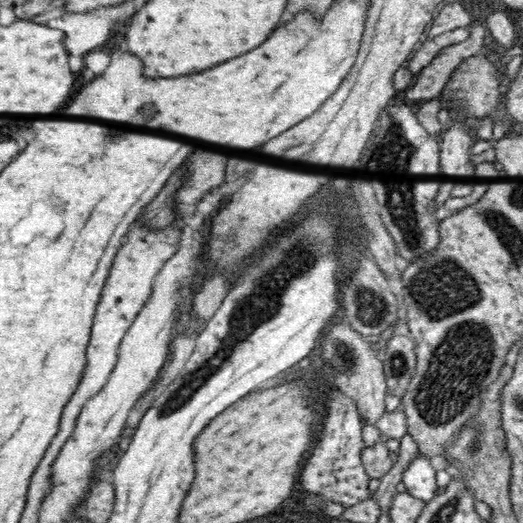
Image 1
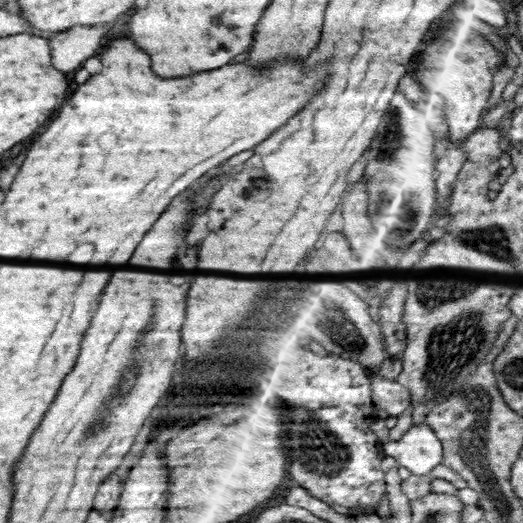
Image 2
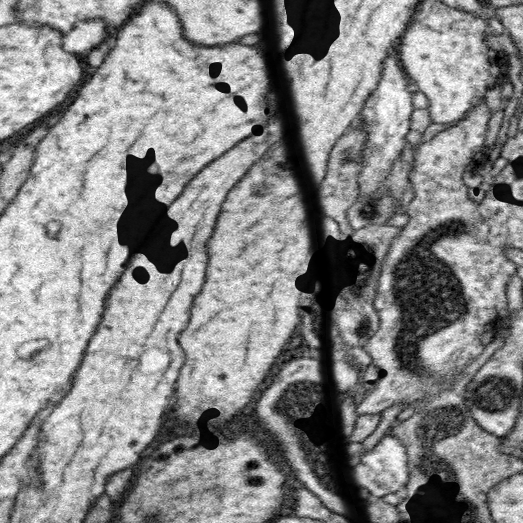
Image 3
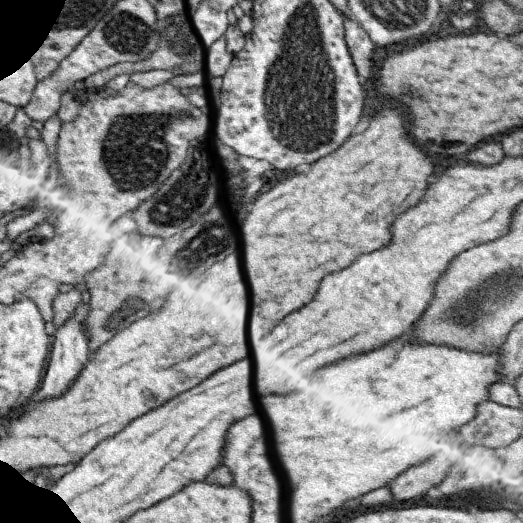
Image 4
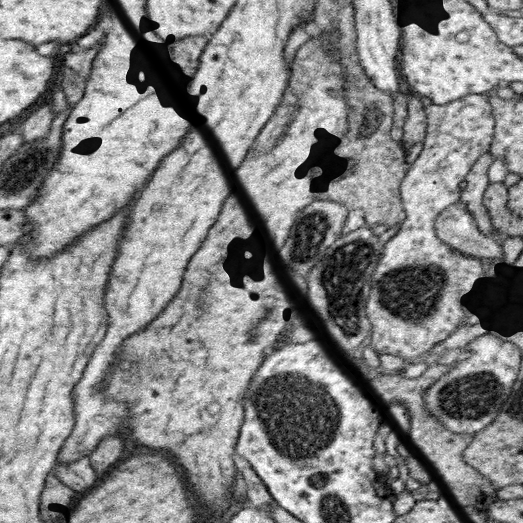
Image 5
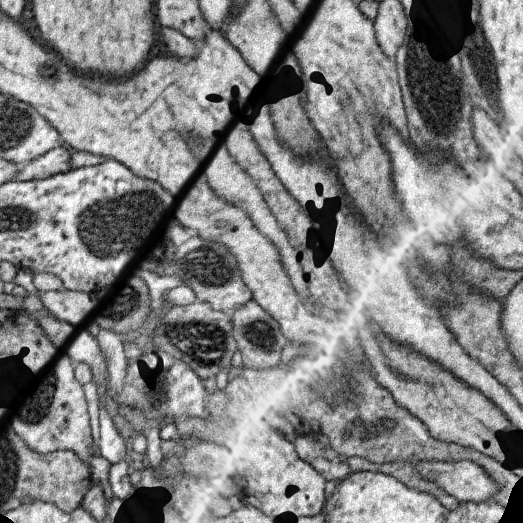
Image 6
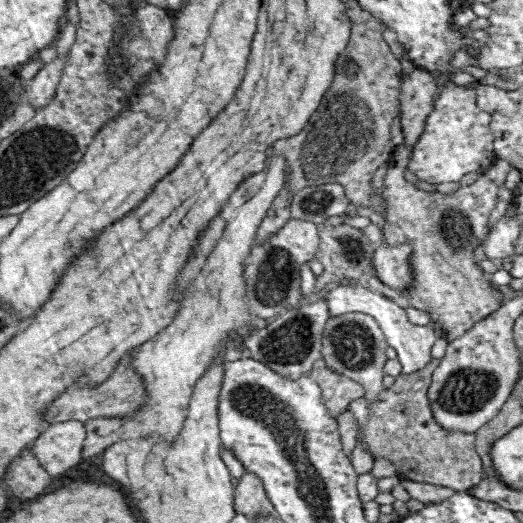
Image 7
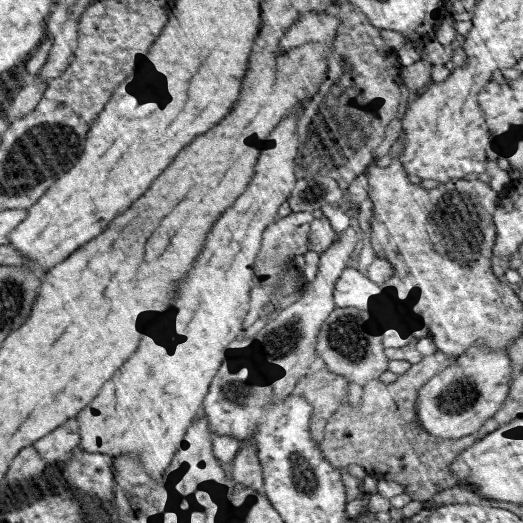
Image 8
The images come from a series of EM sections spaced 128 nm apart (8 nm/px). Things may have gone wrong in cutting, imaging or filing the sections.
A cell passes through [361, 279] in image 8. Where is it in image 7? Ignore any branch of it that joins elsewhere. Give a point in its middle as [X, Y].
[412, 343]

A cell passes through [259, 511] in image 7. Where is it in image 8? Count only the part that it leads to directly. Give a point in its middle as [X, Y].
[246, 471]

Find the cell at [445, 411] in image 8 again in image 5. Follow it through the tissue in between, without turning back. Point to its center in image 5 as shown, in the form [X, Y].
[466, 400]

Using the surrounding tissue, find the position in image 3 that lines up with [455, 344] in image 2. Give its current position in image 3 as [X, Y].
[438, 375]

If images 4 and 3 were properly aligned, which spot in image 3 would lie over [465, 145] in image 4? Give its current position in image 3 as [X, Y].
[137, 467]

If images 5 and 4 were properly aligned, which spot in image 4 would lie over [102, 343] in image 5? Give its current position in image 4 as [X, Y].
[436, 265]

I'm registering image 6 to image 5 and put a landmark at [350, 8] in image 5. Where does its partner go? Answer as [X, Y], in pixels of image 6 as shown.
[449, 458]

